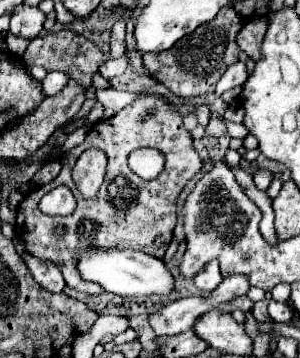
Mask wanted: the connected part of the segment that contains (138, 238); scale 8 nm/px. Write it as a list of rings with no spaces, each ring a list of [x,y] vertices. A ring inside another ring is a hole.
[[[143,95],[133,105],[127,105],[111,119],[99,119],[91,131],[87,133],[87,139],[69,149],[65,157],[61,159],[63,169],[51,183],[37,187],[25,195],[25,199],[19,203],[17,209],[17,233],[21,241],[25,243],[25,249],[41,259],[51,259],[63,273],[67,287],[73,287],[77,291],[97,295],[103,293],[103,289],[95,283],[89,283],[81,279],[81,273],[77,271],[77,259],[79,253],[93,247],[93,249],[133,249],[133,251],[145,251],[147,255],[153,255],[157,259],[163,259],[171,239],[173,239],[173,227],[177,223],[177,197],[185,183],[201,169],[201,157],[191,147],[191,135],[183,127],[183,119],[177,115],[175,109],[171,109],[159,95]],[[99,147],[107,153],[109,165],[105,173],[105,181],[97,193],[95,199],[83,199],[83,195],[77,191],[73,179],[71,179],[71,165],[77,161],[77,157],[89,149]],[[139,147],[153,147],[159,149],[165,155],[165,169],[159,173],[157,179],[145,181],[137,177],[129,165],[127,157],[131,151]],[[57,185],[67,185],[75,199],[77,209],[69,217],[49,217],[43,215],[37,207],[39,199],[55,189]],[[65,225],[67,233],[63,239],[53,237],[53,227]]]

